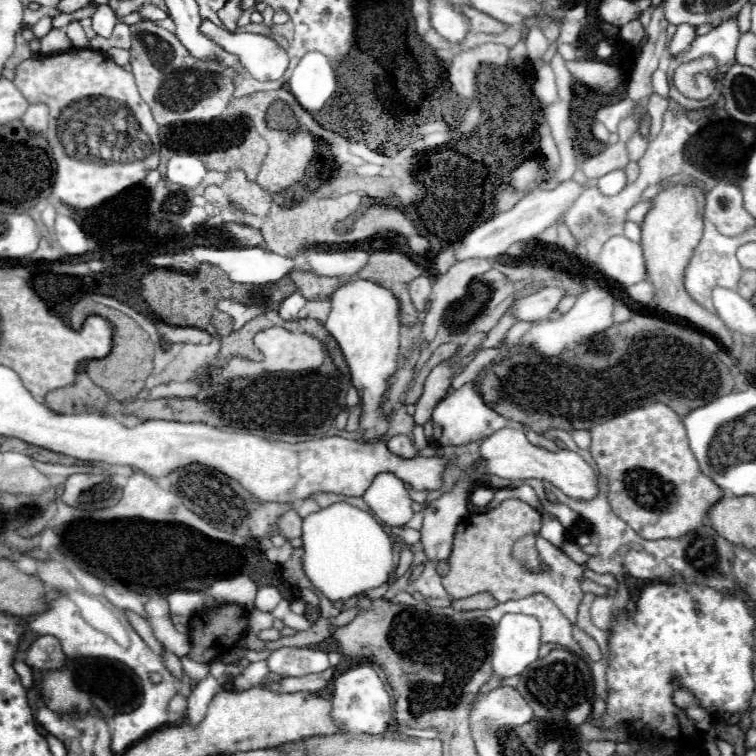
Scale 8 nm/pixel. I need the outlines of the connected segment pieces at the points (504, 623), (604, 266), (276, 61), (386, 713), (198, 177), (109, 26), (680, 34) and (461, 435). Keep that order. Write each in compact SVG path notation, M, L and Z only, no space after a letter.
M506 613L496 625L492 667L500 677L520 675L538 659L540 621L534 615Z
M624 235L610 237L600 251L600 273L620 285L634 285L646 279L644 257L640 243L626 239Z
M202 19L200 23L200 33L206 35L208 39L212 39L218 47L222 47L224 51L232 53L238 57L238 61L242 63L242 67L258 81L270 81L270 79L280 79L288 67L288 55L284 51L284 47L274 41L268 35L260 35L260 33L232 33L228 29L224 29L222 25L212 23L210 19Z
M372 665L352 667L336 677L332 717L336 723L344 725L348 733L368 733L368 735L386 733L388 723L392 721L392 701L386 681Z
M186 155L172 157L166 171L168 181L182 187L198 187L204 181L204 175L206 175L206 167L202 165L202 161Z
M100 5L96 9L96 13L92 15L92 29L96 31L96 35L110 37L116 23L118 23L118 19L116 19L116 15L114 15L110 5Z
M680 25L680 27L676 29L672 41L670 41L668 51L670 51L672 55L678 55L678 53L686 51L686 49L692 45L694 37L696 37L696 29L694 29L692 25Z
M466 383L460 389L450 389L448 395L436 405L432 413L432 437L438 445L468 445L472 441L480 441L482 437L488 437L496 433L498 429L508 427L510 421L502 415L498 415L492 407L488 407L482 399L482 393L478 391L476 383Z

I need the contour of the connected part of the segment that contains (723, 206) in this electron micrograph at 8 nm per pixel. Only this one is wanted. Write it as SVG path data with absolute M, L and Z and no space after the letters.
M720 181L706 193L704 217L724 235L740 235L754 225L754 217L740 201L740 189L734 183Z

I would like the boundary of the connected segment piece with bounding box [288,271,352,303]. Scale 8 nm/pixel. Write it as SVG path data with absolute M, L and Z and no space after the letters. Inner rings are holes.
M290 271L288 277L296 283L298 293L308 301L330 300L330 295L350 281L352 277L322 277L322 275L312 275L310 271ZM315 299L315 300L312 300Z

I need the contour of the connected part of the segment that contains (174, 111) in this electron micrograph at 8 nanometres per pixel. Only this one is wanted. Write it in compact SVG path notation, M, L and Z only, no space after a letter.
M138 21L130 25L132 47L130 65L136 77L142 99L150 105L158 125L172 125L180 121L212 121L220 117L232 99L236 71L220 61L202 61L188 53L180 39L158 27L154 21Z

